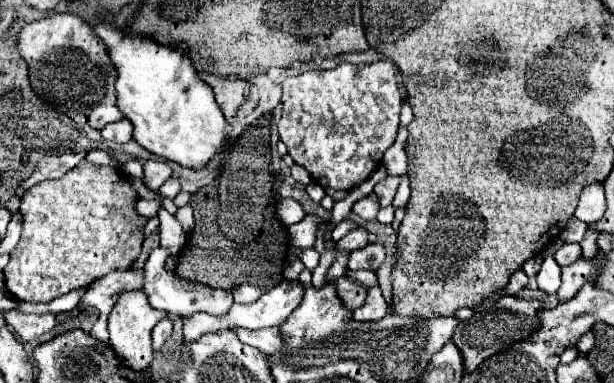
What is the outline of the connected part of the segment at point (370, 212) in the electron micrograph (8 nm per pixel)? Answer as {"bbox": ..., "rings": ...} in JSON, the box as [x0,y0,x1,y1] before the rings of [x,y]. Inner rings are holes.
{"bbox":[352,193,380,221],"rings":[[[372,193],[372,195],[356,201],[354,207],[352,207],[352,213],[356,213],[358,217],[362,217],[364,221],[372,221],[372,219],[376,219],[378,209],[380,209],[378,207],[378,197]]]}

